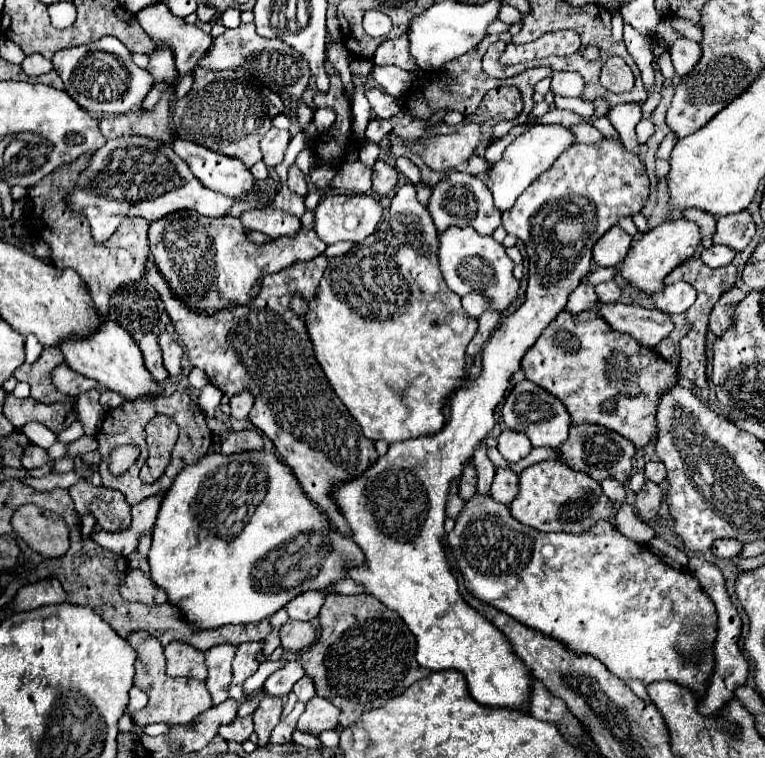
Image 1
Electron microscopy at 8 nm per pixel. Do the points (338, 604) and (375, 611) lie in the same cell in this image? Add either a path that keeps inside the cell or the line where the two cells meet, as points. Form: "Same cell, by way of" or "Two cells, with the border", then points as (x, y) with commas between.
Same cell, by way of (357, 611)

